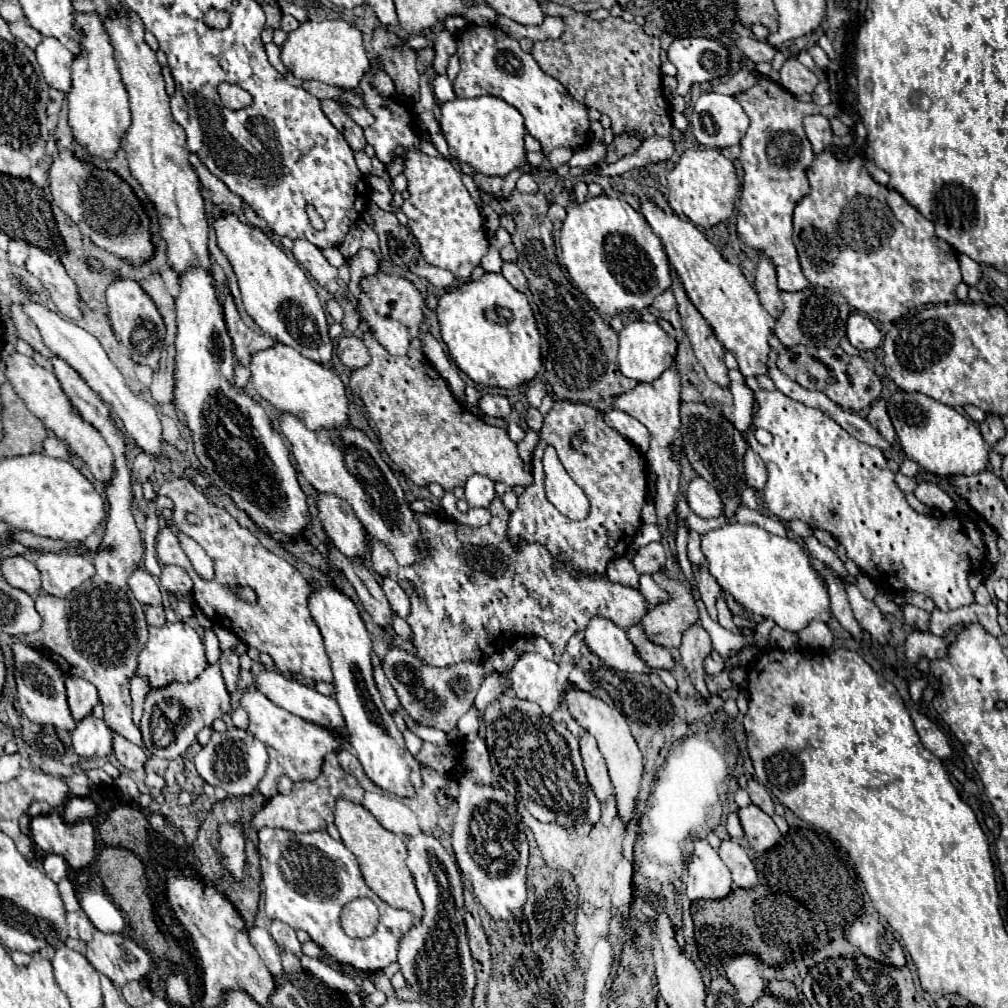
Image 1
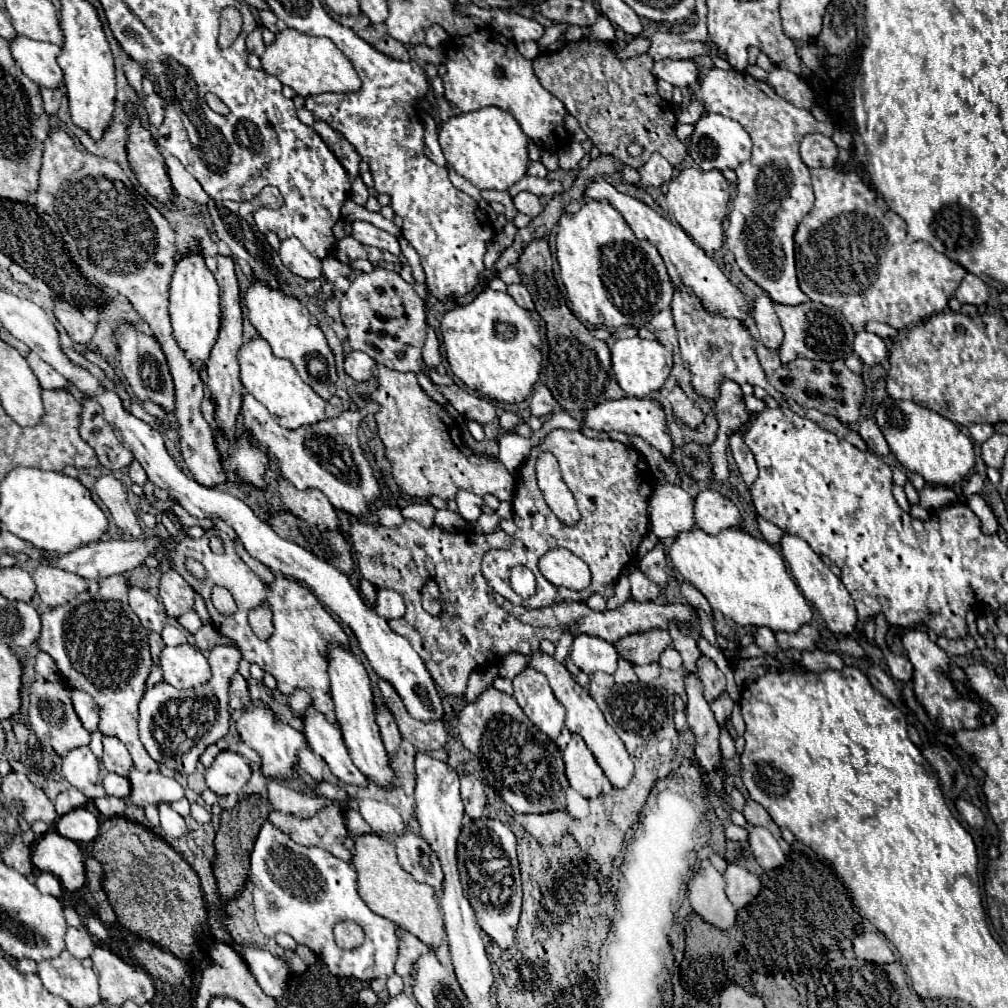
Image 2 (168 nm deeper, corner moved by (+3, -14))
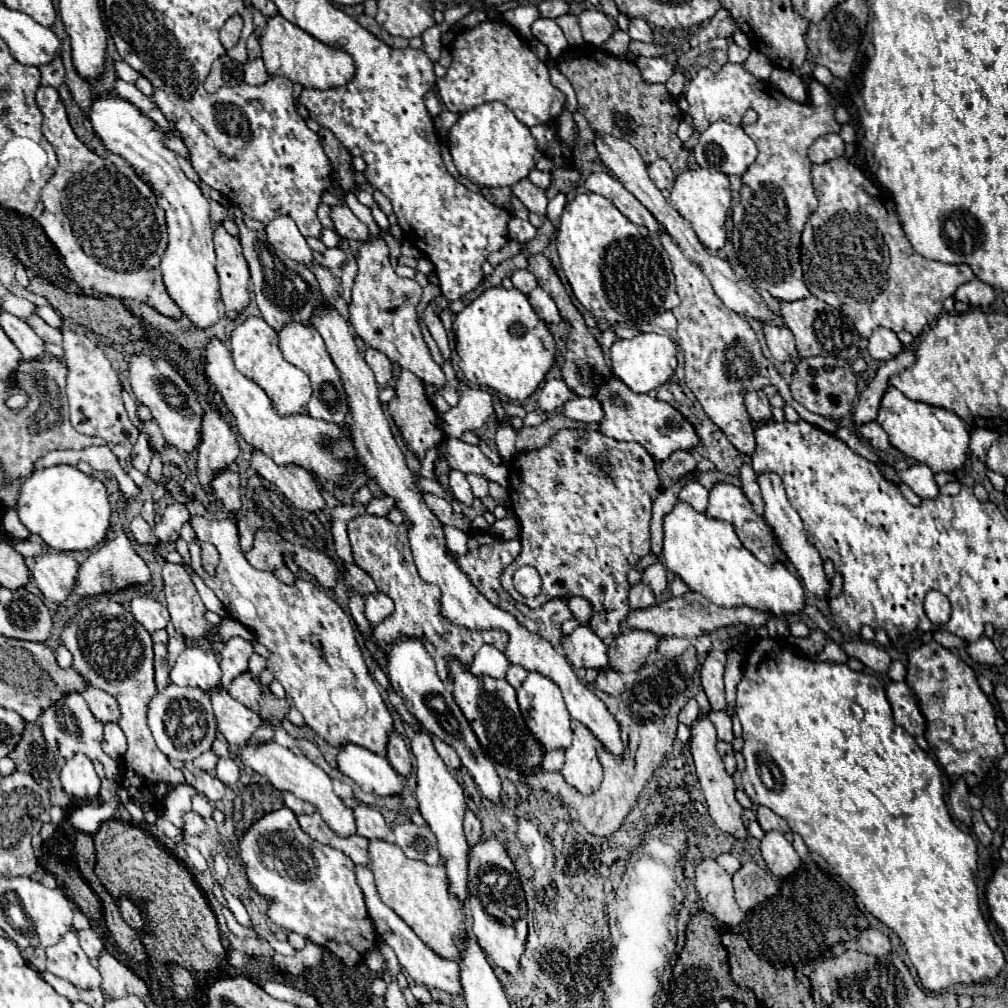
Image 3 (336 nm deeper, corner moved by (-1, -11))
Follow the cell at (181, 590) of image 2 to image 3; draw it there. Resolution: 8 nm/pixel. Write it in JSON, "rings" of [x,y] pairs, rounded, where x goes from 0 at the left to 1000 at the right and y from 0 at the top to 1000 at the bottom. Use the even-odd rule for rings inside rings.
{"rings":[[[164,559],[164,596],[170,608],[170,616],[184,634],[201,634],[211,620],[203,616],[203,600],[182,561]]]}

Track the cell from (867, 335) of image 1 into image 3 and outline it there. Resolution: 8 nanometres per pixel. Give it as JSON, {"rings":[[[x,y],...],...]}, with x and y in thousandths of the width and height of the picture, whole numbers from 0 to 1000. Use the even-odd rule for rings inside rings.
{"rings":[[[878,324],[868,326],[860,338],[862,338],[862,350],[870,358],[882,358],[896,346],[890,332]]]}

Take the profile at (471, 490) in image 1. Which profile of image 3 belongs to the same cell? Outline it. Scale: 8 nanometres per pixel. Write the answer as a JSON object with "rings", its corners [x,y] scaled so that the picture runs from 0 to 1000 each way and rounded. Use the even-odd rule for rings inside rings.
{"rings":[[[447,467],[447,471],[445,471],[445,483],[447,483],[447,487],[449,487],[449,491],[451,491],[451,495],[455,499],[459,499],[463,503],[469,501],[471,493],[469,493],[467,483],[465,483],[465,479],[463,479],[463,475],[461,475],[461,471],[457,467]]]}

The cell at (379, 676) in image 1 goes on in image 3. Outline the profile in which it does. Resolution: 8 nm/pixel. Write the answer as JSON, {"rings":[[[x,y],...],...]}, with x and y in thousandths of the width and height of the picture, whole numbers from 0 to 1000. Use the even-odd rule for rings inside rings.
{"rings":[[[388,725],[386,727],[386,737],[384,737],[384,749],[382,751],[386,753],[388,761],[396,769],[404,771],[408,767],[408,761],[410,761],[410,757],[408,757],[408,745],[402,739],[398,727],[394,727],[394,725]]]}

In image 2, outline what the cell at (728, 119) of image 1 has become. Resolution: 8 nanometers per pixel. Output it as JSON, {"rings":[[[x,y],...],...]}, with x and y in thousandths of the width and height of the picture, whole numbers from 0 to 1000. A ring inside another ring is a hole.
{"rings":[[[699,113],[695,119],[689,123],[688,135],[682,141],[684,153],[689,159],[689,163],[697,169],[729,169],[735,161],[741,161],[745,157],[745,137],[743,133],[725,117],[713,115],[713,113]]]}

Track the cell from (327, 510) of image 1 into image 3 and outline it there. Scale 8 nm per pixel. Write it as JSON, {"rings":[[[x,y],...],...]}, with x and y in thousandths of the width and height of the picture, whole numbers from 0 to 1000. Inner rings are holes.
{"rings":[[[253,447],[249,461],[253,467],[277,483],[277,487],[295,503],[301,507],[320,507],[322,495],[318,491],[318,485],[314,483],[314,475],[299,465],[299,463],[279,463],[271,459],[263,449]]]}

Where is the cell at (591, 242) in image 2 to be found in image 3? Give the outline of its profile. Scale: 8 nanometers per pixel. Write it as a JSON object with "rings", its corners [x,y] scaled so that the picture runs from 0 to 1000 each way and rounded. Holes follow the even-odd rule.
{"rings":[[[574,191],[563,201],[553,227],[553,249],[568,293],[590,316],[636,324],[676,301],[654,235],[626,221],[592,191]]]}

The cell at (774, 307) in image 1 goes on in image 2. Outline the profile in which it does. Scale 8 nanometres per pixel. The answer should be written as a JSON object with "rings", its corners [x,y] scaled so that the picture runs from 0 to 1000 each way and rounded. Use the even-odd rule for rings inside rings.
{"rings":[[[757,292],[755,296],[749,298],[747,317],[749,317],[751,329],[753,329],[753,339],[759,341],[763,347],[771,349],[777,339],[777,325],[767,308],[767,298],[761,292]]]}

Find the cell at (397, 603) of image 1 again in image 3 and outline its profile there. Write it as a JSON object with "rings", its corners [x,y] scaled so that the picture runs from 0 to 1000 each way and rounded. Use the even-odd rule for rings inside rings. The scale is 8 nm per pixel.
{"rings":[[[374,586],[362,592],[362,612],[370,622],[382,616],[390,606],[392,606],[392,600],[384,588]]]}

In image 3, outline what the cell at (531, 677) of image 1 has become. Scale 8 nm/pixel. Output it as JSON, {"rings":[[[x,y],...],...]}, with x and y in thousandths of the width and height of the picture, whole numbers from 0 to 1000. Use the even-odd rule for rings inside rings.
{"rings":[[[527,666],[523,670],[523,674],[519,676],[519,680],[513,684],[513,695],[515,695],[517,707],[521,709],[525,723],[537,735],[541,745],[564,741],[564,737],[566,737],[566,711],[564,711],[564,705],[561,701],[557,684],[545,672],[537,670],[533,666]]]}

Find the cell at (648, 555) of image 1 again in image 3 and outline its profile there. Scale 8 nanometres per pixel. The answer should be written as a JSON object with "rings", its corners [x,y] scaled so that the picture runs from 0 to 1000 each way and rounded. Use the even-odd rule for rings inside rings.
{"rings":[[[638,576],[626,582],[626,586],[624,586],[624,600],[626,600],[626,604],[628,602],[646,602],[648,598],[650,598],[650,590]]]}

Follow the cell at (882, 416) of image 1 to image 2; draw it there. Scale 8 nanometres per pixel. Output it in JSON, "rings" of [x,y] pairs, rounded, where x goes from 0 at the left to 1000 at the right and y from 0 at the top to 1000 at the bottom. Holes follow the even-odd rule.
{"rings":[[[858,415],[852,423],[852,433],[858,437],[860,444],[870,450],[870,452],[880,452],[882,450],[882,442],[872,427],[872,423],[868,421],[868,415]]]}

